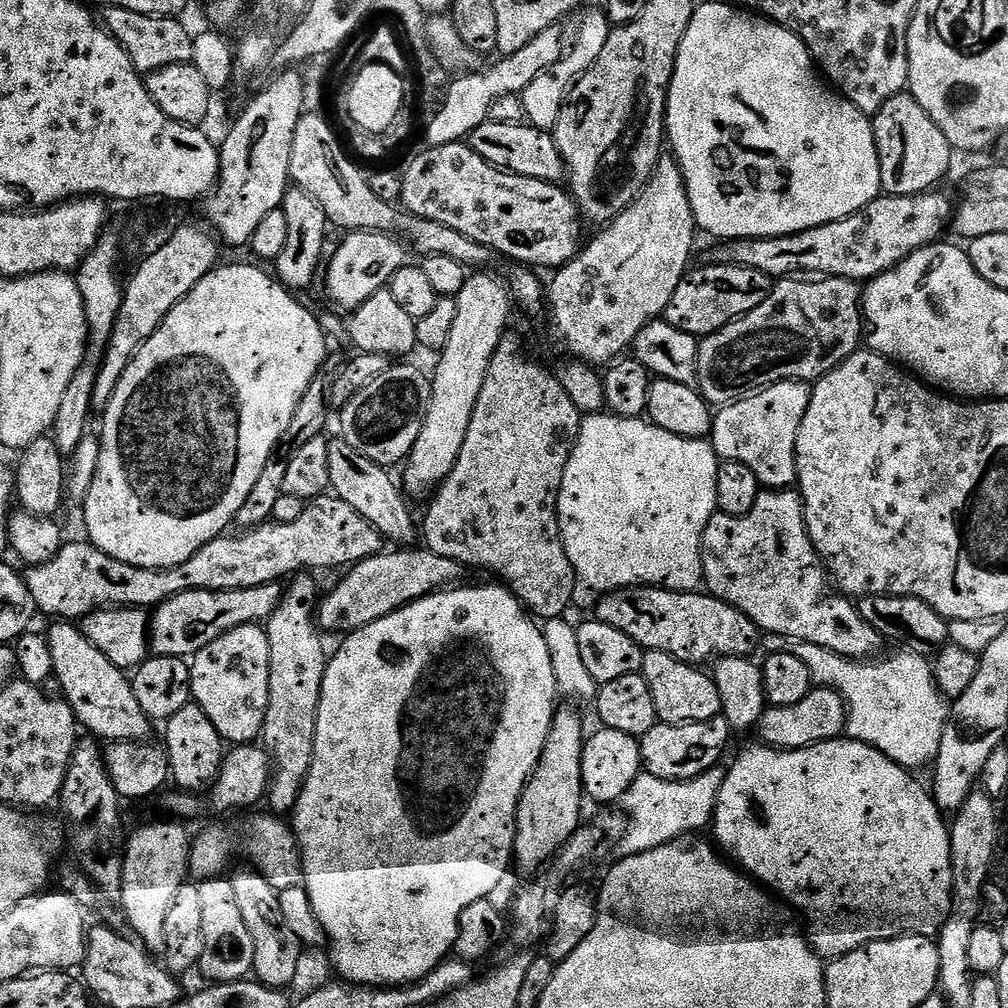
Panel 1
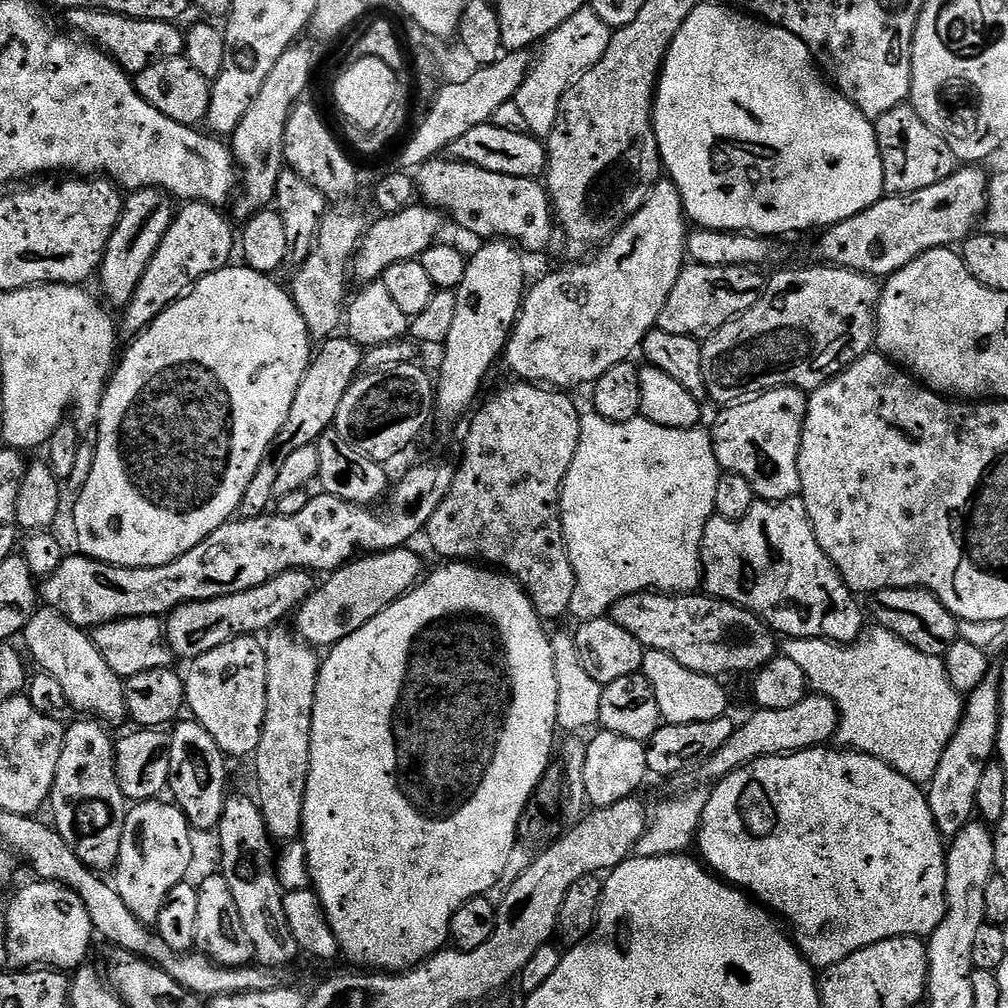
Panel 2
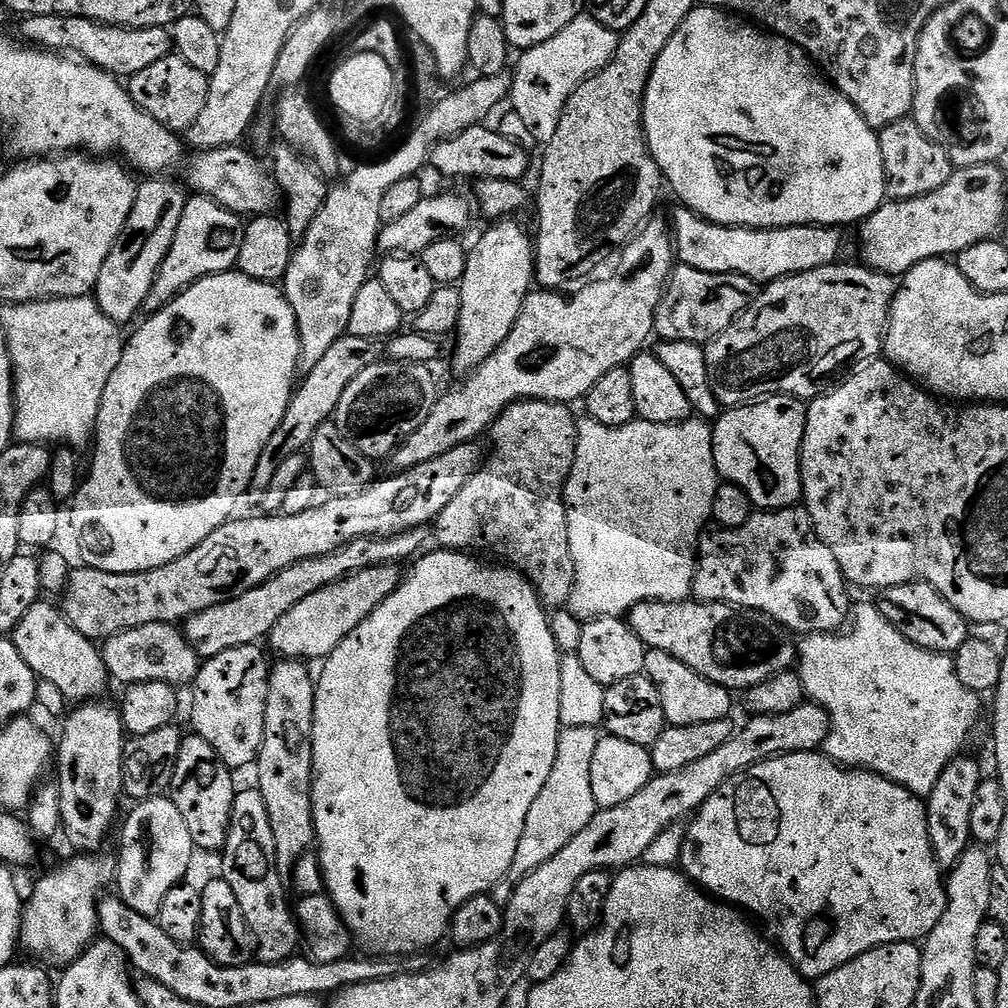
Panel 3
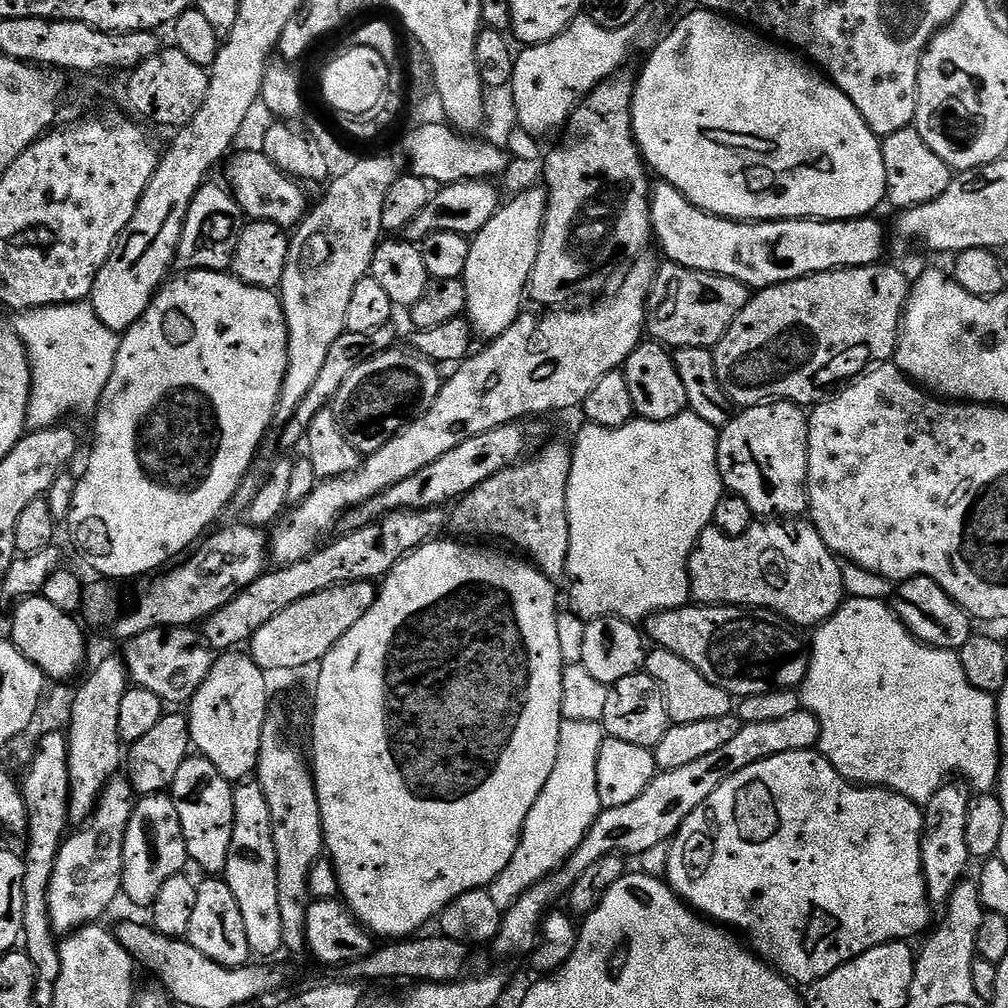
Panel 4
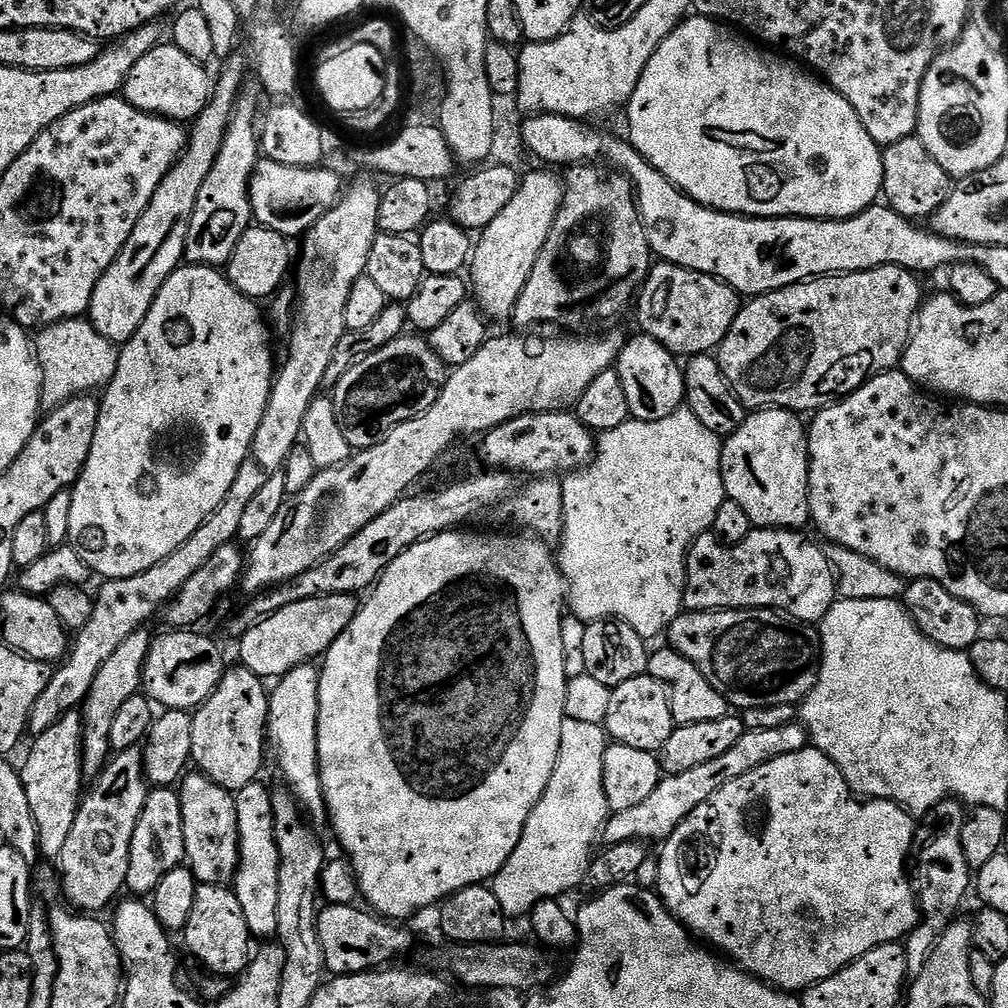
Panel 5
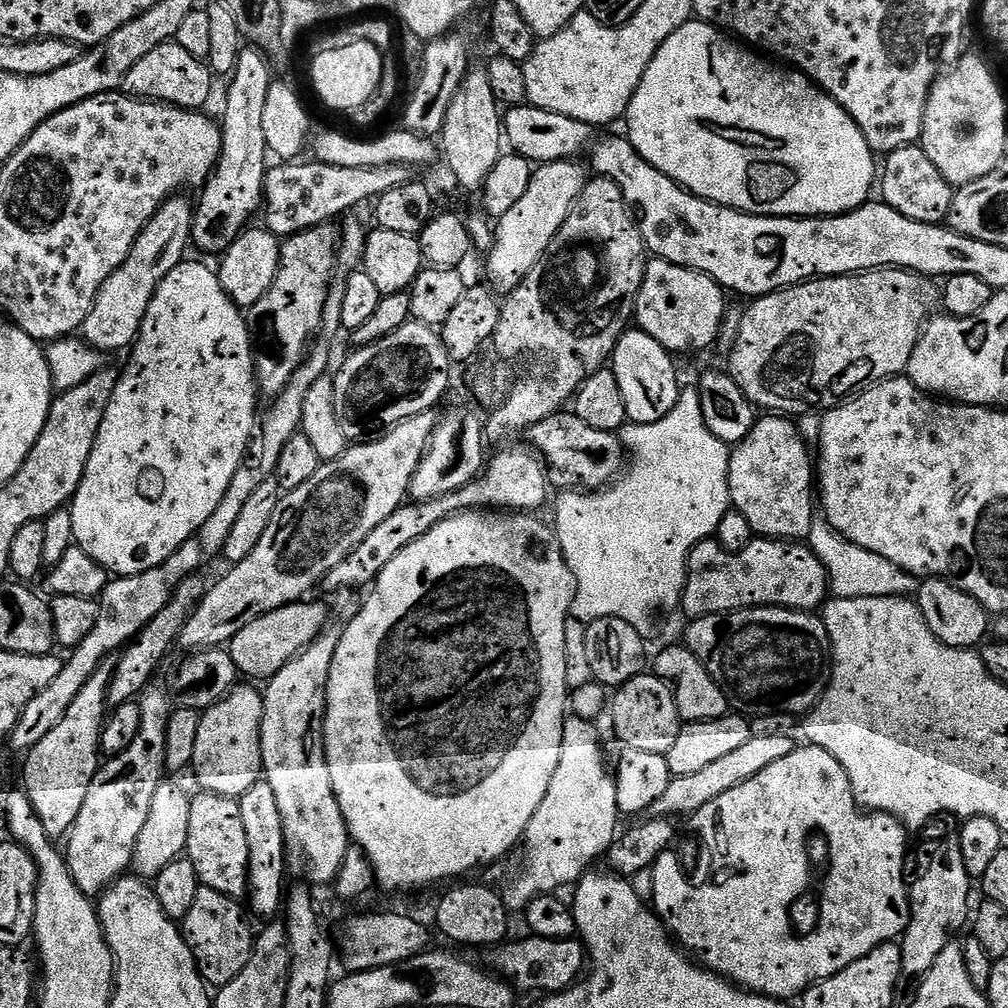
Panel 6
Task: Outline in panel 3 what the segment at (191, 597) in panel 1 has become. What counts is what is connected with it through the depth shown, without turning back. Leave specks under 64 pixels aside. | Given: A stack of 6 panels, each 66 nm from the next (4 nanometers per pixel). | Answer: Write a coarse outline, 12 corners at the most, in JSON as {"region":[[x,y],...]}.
{"region":[[415,528],[294,562],[183,621],[196,655],[260,644],[302,598],[370,566],[403,565]]}

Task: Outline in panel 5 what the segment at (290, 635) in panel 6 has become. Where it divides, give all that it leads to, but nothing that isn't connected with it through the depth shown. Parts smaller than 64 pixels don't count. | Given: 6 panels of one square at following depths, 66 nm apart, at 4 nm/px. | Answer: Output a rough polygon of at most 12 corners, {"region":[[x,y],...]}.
{"region":[[353,594],[290,602],[239,637],[239,663],[283,678],[354,622]]}

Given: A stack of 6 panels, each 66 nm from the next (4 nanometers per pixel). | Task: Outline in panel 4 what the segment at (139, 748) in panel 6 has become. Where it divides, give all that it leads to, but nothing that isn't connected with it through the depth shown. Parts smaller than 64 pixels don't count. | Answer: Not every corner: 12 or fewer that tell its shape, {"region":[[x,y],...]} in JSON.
{"region":[[113,776],[60,845],[48,909],[71,934],[121,895],[134,793]]}

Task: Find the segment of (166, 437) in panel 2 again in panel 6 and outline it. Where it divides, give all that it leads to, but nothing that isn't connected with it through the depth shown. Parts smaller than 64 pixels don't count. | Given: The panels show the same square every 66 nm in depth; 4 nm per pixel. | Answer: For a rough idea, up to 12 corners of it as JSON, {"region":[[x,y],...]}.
{"region":[[158,286],[70,501],[109,574],[164,564],[258,428],[245,313]]}

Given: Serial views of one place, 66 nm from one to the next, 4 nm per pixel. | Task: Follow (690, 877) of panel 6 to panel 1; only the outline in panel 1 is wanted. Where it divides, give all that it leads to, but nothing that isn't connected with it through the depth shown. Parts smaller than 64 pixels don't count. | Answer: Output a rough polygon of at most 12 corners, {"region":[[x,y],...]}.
{"region":[[841,738],[725,771],[721,853],[834,961],[935,937],[950,828]]}

